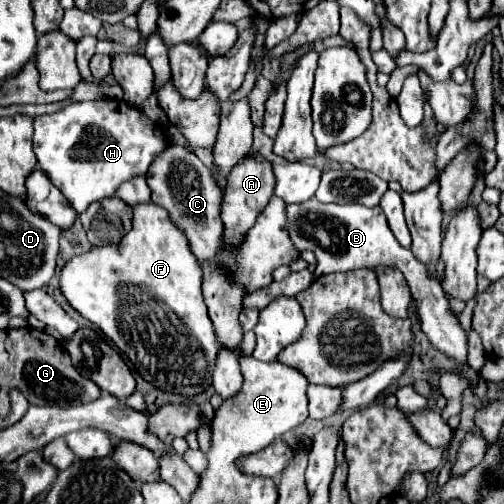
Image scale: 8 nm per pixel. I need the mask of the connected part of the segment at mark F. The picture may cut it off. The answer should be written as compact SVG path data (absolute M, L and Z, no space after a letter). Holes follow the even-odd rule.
M153 202L149 204L141 204L141 206L133 207L133 230L123 236L123 240L115 246L93 246L87 254L81 254L81 256L73 256L61 270L61 292L63 296L67 298L67 302L77 308L77 312L81 312L87 320L91 320L93 324L97 324L115 344L119 350L123 350L123 354L133 362L133 366L137 368L137 372L141 374L143 380L147 380L149 384L153 384L155 388L163 390L163 392L173 392L173 394L179 394L183 398L193 398L197 394L203 394L211 384L213 384L213 366L217 362L217 352L219 352L219 344L215 340L215 332L213 332L213 324L207 316L207 308L205 308L205 302L203 302L203 294L201 294L201 266L197 262L197 258L193 256L193 252L189 250L189 244L187 244L187 238L183 232L179 232L179 228L169 220L167 212L159 206L155 206ZM129 286L137 286L141 290L139 294L139 306L137 302L133 302L133 298L127 296L125 288Z

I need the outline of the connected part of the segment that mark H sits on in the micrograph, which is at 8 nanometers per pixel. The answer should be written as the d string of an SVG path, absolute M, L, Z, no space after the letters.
M123 100L79 102L35 118L33 152L37 164L77 214L85 212L91 202L115 196L123 182L147 174L151 162L161 156L167 146L169 138L165 130L153 124L141 108L133 108Z

